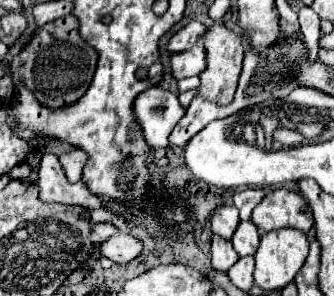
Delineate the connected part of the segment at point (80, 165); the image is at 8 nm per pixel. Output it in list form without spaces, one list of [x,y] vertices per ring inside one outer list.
[[[74,151],[74,153],[64,153],[58,157],[62,167],[64,167],[64,173],[68,177],[68,181],[80,181],[82,179],[82,171],[84,171],[84,165],[88,161],[88,153],[84,151]]]

